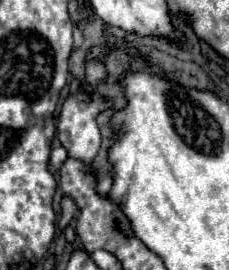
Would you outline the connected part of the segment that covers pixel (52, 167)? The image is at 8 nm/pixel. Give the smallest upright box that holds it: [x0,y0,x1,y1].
[48,146,68,172]

